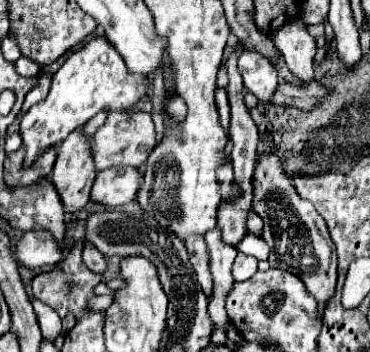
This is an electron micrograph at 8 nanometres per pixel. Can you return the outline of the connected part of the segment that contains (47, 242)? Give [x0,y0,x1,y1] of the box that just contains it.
[16,229,64,269]

